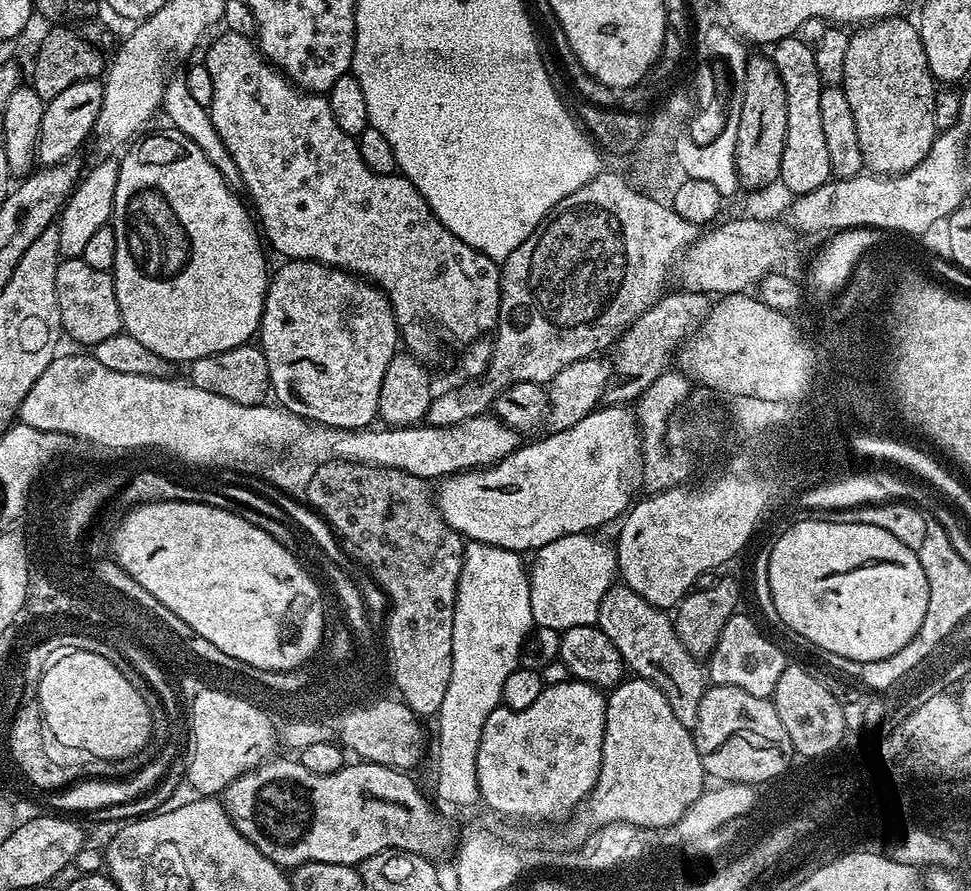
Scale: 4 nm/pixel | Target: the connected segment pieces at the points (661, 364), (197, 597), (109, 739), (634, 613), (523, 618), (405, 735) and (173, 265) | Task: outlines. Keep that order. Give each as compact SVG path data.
M669 291L650 306L620 335L614 345L614 379L604 390L603 403L624 406L640 399L663 372L669 371L674 353L708 318L710 300L703 292Z
M150 501L139 503L129 507L129 511L120 520L120 525L110 534L110 552L115 561L120 564L139 586L144 586L150 594L154 594L159 602L174 612L182 620L188 630L201 636L208 642L214 642L214 646L231 658L240 659L242 663L248 663L252 667L263 668L266 671L290 672L303 669L308 659L321 651L326 640L326 624L324 626L324 600L320 597L320 588L316 580L296 561L296 556L291 552L292 548L287 544L281 544L279 540L270 538L266 530L258 530L258 526L252 525L242 518L239 511L229 508L216 508L213 505L198 504L194 501Z
M74 651L41 678L37 690L40 714L48 735L77 753L95 759L122 759L143 753L152 736L154 721L138 690L126 682L125 675L112 661L99 654Z
M614 584L601 600L596 625L613 642L624 660L625 667L639 679L658 686L666 694L674 718L677 718L678 722L681 722L682 726L686 726L689 730L695 729L698 703L701 702L702 694L708 687L708 682L701 663L682 646L673 619L663 609L654 607L653 604L646 602L640 595L634 594L627 585Z
M477 540L465 543L462 570L456 587L452 665L446 698L435 717L436 794L446 804L478 804L478 742L486 718L501 707L503 687L512 671L521 667L520 647L533 631L529 569L521 553L502 550Z
M399 699L376 700L352 706L338 723L338 740L353 757L370 764L387 768L412 770L416 764L416 751L420 748L420 724L416 713L411 712Z
M145 135L119 157L118 186L114 186L110 221L118 238L112 281L123 331L138 338L154 354L162 354L162 358L191 362L222 350L234 350L259 333L270 267L253 213L246 204L244 209L243 202L236 197L239 195L190 138L171 135Z

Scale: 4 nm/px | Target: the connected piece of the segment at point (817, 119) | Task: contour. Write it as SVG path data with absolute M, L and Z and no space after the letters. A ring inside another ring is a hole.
M799 35L787 36L777 40L770 48L774 66L778 66L778 74L782 74L782 86L786 86L786 142L782 150L779 183L785 184L793 197L805 196L810 190L818 190L818 186L833 179L830 150L826 150L826 134L822 134L822 117L818 107L822 64L817 49L800 39Z

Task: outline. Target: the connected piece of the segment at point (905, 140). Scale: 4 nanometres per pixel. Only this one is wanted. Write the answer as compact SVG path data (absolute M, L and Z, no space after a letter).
M889 18L873 23L871 26L860 26L855 29L848 37L848 45L846 46L846 70L844 71L843 89L846 94L846 102L850 102L850 110L854 114L854 126L858 126L858 150L862 152L864 159L864 168L869 173L877 176L900 176L904 172L914 170L914 166L918 166L918 162L922 162L922 158L926 158L926 154L930 154L930 146L936 140L938 131L934 124L934 106L936 94L938 91L937 81L933 80L928 63L926 62L926 50L922 50L922 38L920 37L920 29L915 23L912 24L905 18Z

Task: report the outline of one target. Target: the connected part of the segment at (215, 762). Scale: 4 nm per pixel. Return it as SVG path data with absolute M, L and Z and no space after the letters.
M204 687L203 690L190 701L192 707L192 742L190 738L190 751L188 760L188 784L193 788L193 793L204 798L212 798L223 793L243 772L249 772L257 764L264 763L273 755L278 747L278 728L272 725L272 720L267 711L257 704L252 704L242 697L230 693L220 692L218 689Z

